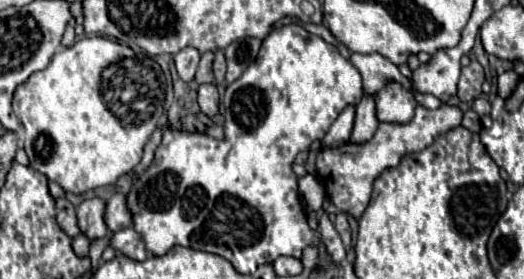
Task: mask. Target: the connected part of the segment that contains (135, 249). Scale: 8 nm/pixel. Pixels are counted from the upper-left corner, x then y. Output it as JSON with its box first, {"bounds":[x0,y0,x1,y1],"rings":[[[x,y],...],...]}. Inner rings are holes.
{"bounds":[110,228,148,260],"rings":[[[128,228],[128,230],[120,230],[112,236],[112,242],[110,242],[118,252],[134,258],[134,260],[146,260],[148,256],[148,250],[144,246],[144,240],[142,236],[134,230],[134,228]]]}

